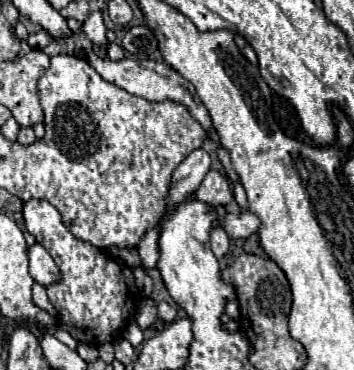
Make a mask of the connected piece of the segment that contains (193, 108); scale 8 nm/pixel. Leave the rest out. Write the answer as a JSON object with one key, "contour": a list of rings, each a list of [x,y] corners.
{"contour":[[[88,48],[82,52],[84,58],[90,62],[90,66],[106,80],[106,82],[112,82],[120,88],[124,88],[126,92],[134,94],[134,96],[142,96],[150,102],[160,102],[160,100],[174,100],[178,104],[184,104],[190,112],[190,116],[194,120],[198,120],[202,124],[204,130],[210,130],[212,126],[212,120],[210,120],[210,114],[208,110],[204,108],[202,102],[198,102],[198,96],[196,96],[196,90],[192,86],[192,82],[186,82],[184,84],[184,76],[180,76],[172,66],[166,66],[164,62],[158,64],[158,62],[152,62],[152,60],[132,60],[132,58],[124,58],[124,60],[110,60],[106,58],[104,54],[100,54],[98,48]]]}

